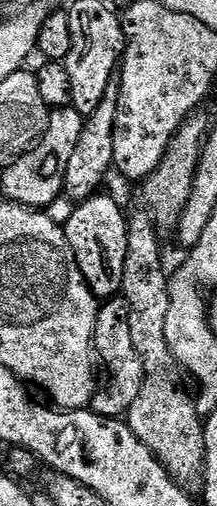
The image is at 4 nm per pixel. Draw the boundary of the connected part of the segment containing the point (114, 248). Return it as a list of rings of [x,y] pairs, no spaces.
[[[95,195],[75,204],[70,218],[64,221],[66,238],[76,255],[76,263],[99,299],[109,299],[121,294],[124,283],[124,259],[128,255],[127,214],[110,197]]]

